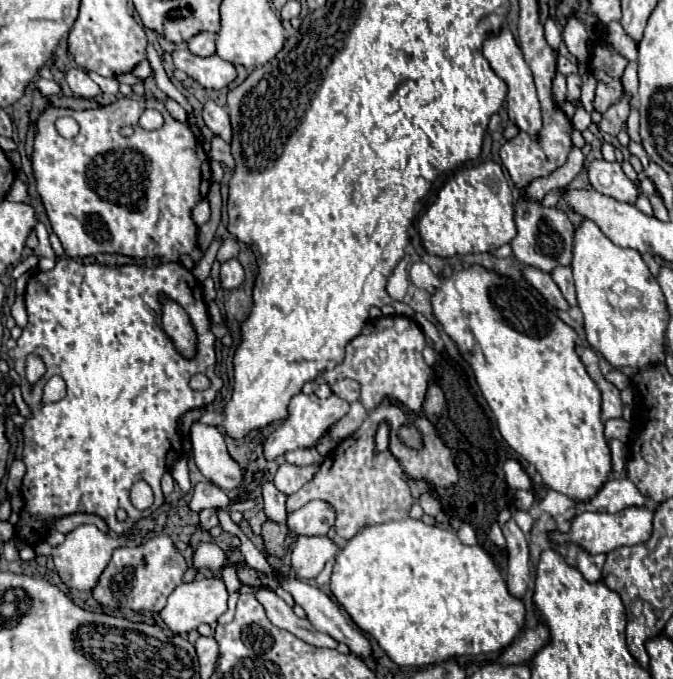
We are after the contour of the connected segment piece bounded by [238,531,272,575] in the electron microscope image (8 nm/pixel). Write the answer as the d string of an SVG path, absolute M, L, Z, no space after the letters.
M240 531L238 539L240 539L240 553L242 553L244 561L248 563L248 567L258 569L258 571L262 571L262 573L266 573L266 575L272 575L272 567L268 565L268 561L264 559L264 555L254 547L254 543L250 541L250 537L246 537L246 535Z

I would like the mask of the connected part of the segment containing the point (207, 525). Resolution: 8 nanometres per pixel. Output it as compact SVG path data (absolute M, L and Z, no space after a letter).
M204 509L204 511L200 511L200 529L202 531L210 531L216 523L218 523L216 509Z

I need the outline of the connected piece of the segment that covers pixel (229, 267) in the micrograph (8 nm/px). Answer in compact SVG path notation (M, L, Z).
M228 259L226 263L222 263L220 281L222 281L224 289L234 289L234 287L242 285L244 277L246 277L246 273L244 273L244 267L240 265L238 259Z

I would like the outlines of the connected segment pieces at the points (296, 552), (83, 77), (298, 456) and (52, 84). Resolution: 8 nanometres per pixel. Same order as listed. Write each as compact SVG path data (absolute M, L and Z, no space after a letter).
M300 535L292 547L292 569L300 579L316 579L338 547L328 535Z
M72 67L66 71L66 83L78 97L96 97L100 93L100 87L88 77L88 73L80 67Z
M296 449L296 451L290 451L284 455L288 463L294 463L294 465L310 465L310 463L320 463L322 457L318 455L316 449Z
M38 79L38 89L42 91L42 95L52 97L52 95L60 95L62 89L56 81L48 81L48 79Z

